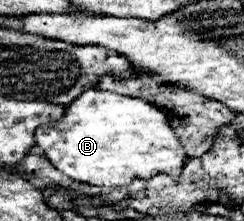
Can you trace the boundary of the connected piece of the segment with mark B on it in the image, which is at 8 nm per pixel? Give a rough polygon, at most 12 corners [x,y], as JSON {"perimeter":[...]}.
{"perimeter":[[81,92],[45,158],[117,188],[187,160],[167,116],[139,98]]}

